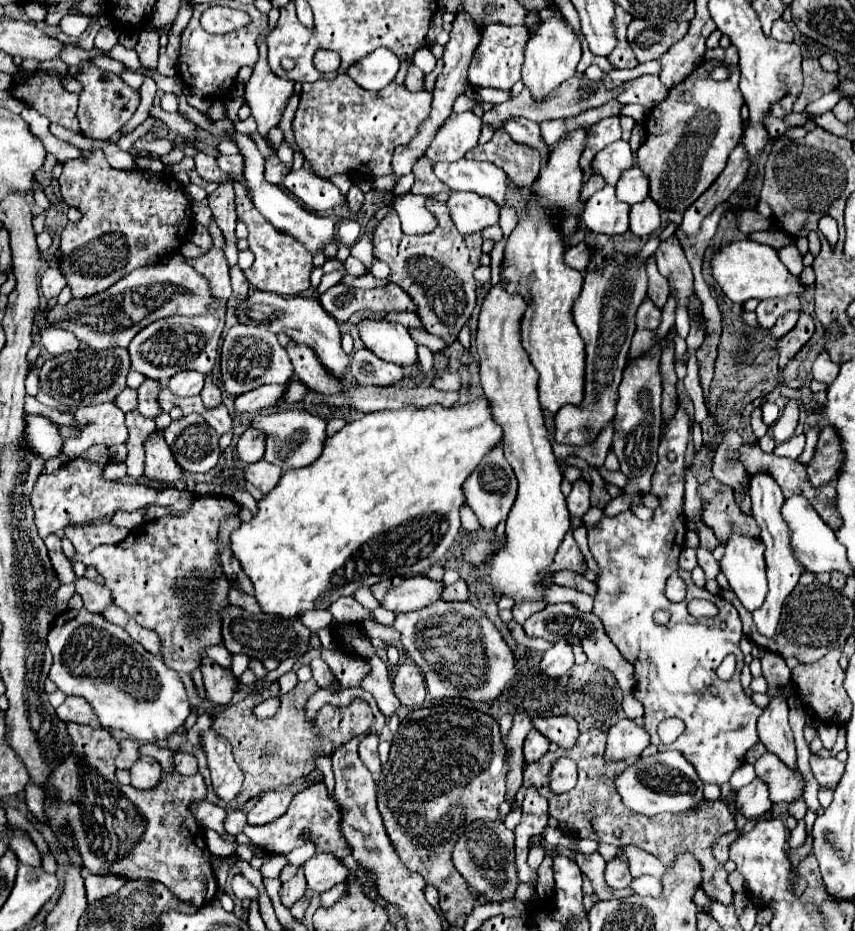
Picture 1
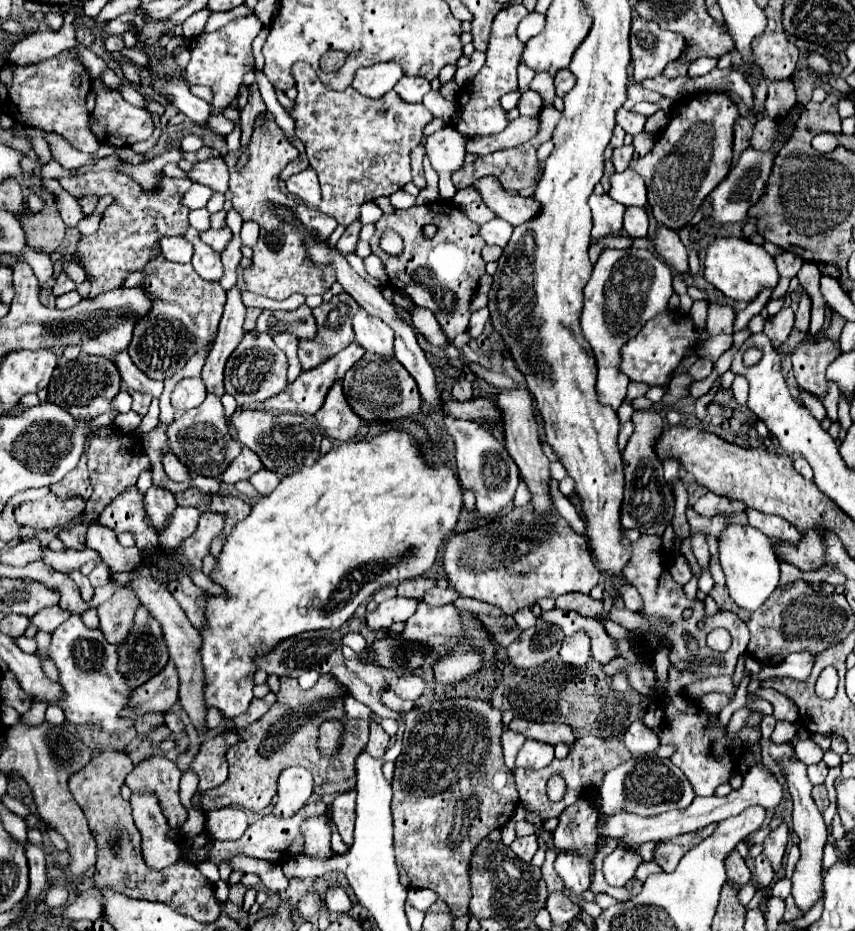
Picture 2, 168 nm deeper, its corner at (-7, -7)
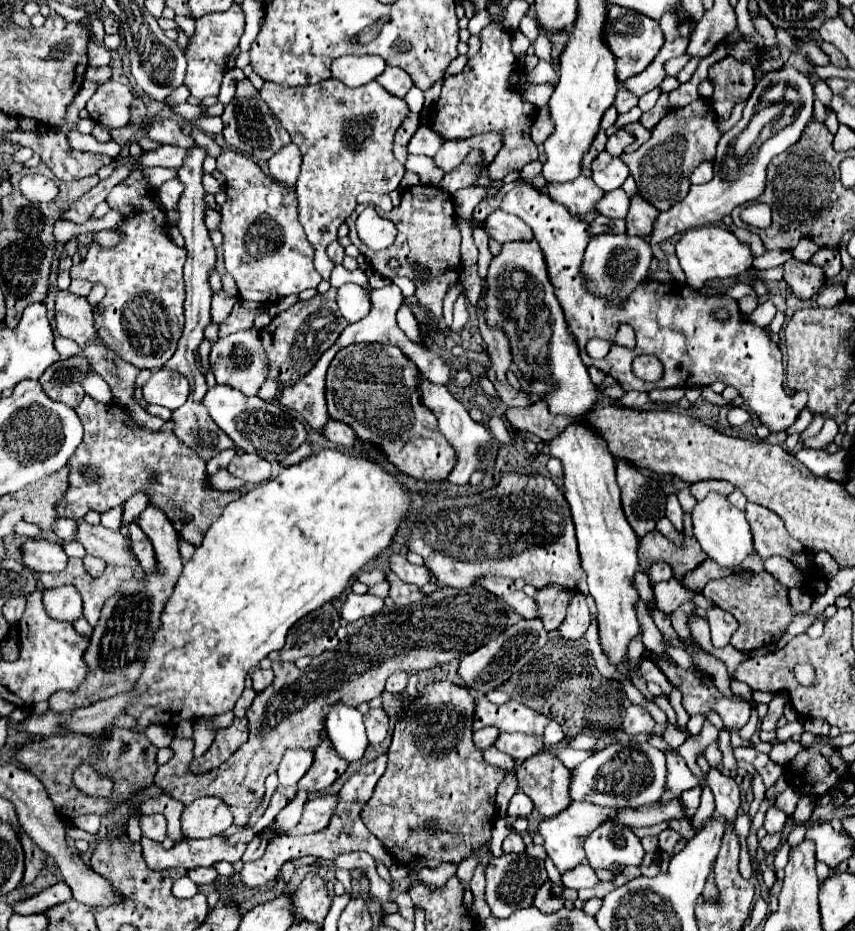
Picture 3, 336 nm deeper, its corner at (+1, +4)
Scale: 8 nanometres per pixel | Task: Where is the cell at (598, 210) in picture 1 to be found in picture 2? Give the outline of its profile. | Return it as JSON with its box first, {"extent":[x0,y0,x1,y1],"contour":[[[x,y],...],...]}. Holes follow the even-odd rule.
{"extent":[588,194,624,240],"contour":[[[592,194],[588,200],[592,210],[592,240],[600,240],[604,236],[616,236],[622,230],[624,206],[616,204],[610,196]]]}

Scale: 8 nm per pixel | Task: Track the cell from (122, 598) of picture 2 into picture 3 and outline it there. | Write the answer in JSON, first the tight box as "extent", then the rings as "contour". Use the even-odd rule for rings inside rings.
{"extent":[40,559,132,627],"contour":[[[70,559],[64,573],[42,573],[40,581],[46,589],[60,587],[66,583],[74,585],[84,599],[84,617],[92,627],[96,627],[104,603],[114,593],[118,593],[122,583],[130,577],[132,569],[120,569],[116,565],[108,565],[100,577],[90,577],[82,567],[82,559]]]}

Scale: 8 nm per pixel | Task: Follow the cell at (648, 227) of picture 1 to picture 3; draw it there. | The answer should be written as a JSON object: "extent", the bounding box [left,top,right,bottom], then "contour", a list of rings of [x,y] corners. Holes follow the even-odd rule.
{"extent":[598,189,630,219],"contour":[[[616,189],[612,193],[604,195],[604,201],[598,205],[598,213],[612,217],[612,219],[624,219],[630,209],[630,199],[624,193],[624,189]]]}

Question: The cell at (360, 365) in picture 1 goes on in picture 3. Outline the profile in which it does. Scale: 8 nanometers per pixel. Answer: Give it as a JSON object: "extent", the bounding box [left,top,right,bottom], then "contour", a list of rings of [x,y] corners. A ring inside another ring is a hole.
{"extent":[326,343,454,479],"contour":[[[356,343],[340,349],[326,375],[326,401],[332,419],[350,425],[362,441],[380,445],[388,461],[404,473],[418,479],[446,479],[452,471],[454,449],[442,437],[436,417],[426,409],[416,393],[416,365],[412,365],[412,361],[408,361],[398,347],[382,343]]]}

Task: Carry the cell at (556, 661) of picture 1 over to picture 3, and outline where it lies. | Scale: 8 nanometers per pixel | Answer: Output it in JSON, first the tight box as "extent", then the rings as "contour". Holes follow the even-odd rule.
{"extent":[558,593,590,641],"contour":[[[576,593],[576,597],[572,597],[572,605],[568,607],[566,619],[558,627],[558,633],[566,641],[576,641],[584,637],[588,625],[590,625],[590,609],[586,605],[586,597],[582,593]]]}

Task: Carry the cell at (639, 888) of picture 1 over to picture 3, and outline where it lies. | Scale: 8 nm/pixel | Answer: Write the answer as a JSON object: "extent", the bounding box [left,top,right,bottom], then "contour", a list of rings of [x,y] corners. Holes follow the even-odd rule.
{"extent":[562,865,600,889],"contour":[[[578,865],[576,869],[562,875],[562,883],[570,889],[584,889],[584,887],[598,885],[600,879],[590,865]]]}

